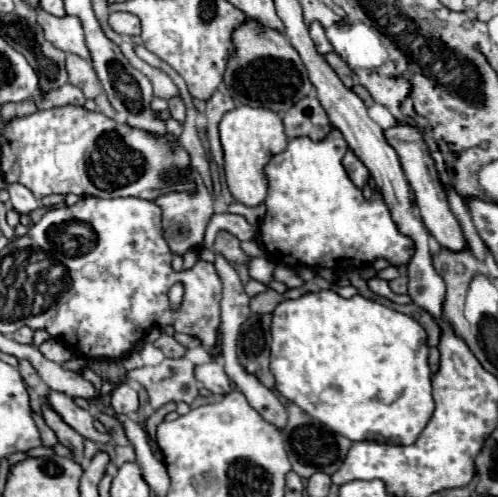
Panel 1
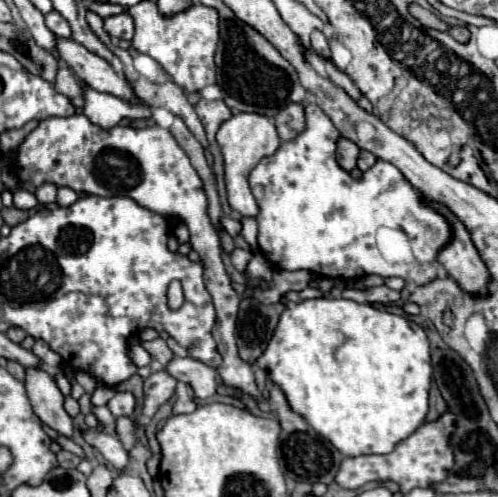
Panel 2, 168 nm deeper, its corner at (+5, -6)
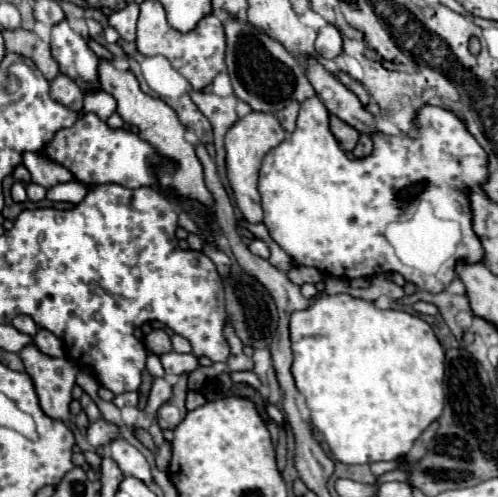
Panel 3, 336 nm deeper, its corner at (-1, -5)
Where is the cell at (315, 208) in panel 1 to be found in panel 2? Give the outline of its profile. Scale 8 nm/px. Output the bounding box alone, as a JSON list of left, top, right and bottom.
[250,104,450,284]

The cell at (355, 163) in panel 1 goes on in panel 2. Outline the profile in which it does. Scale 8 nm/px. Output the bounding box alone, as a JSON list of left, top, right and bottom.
[336,138,360,172]

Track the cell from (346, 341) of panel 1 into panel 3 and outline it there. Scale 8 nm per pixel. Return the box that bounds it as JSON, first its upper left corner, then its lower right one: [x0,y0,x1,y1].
[290,295,444,465]

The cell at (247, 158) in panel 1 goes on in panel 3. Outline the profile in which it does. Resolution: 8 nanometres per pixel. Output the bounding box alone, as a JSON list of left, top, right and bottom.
[226,113,286,223]

